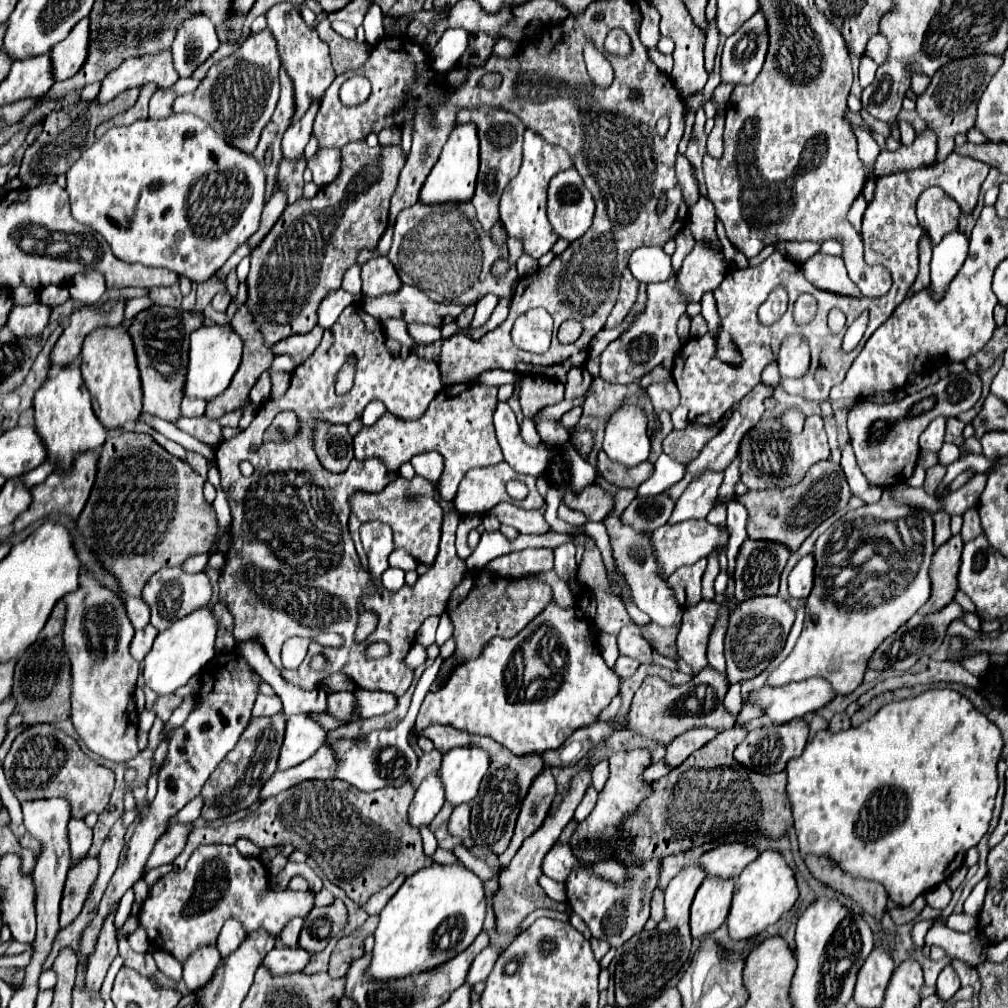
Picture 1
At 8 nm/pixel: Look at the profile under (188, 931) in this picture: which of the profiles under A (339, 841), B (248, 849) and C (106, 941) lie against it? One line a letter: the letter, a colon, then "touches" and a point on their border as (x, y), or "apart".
A: touches (198, 846)
B: touches (244, 855)
C: apart

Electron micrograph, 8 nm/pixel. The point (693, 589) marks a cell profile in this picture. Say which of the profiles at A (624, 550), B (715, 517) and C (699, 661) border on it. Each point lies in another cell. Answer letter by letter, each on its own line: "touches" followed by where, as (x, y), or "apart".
A: touches (673, 594)
B: apart
C: touches (693, 605)

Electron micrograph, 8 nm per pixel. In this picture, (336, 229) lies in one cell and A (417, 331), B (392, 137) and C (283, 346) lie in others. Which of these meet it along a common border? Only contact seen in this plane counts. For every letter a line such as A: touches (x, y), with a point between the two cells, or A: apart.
A: apart
B: touches (388, 146)
C: touches (293, 334)

